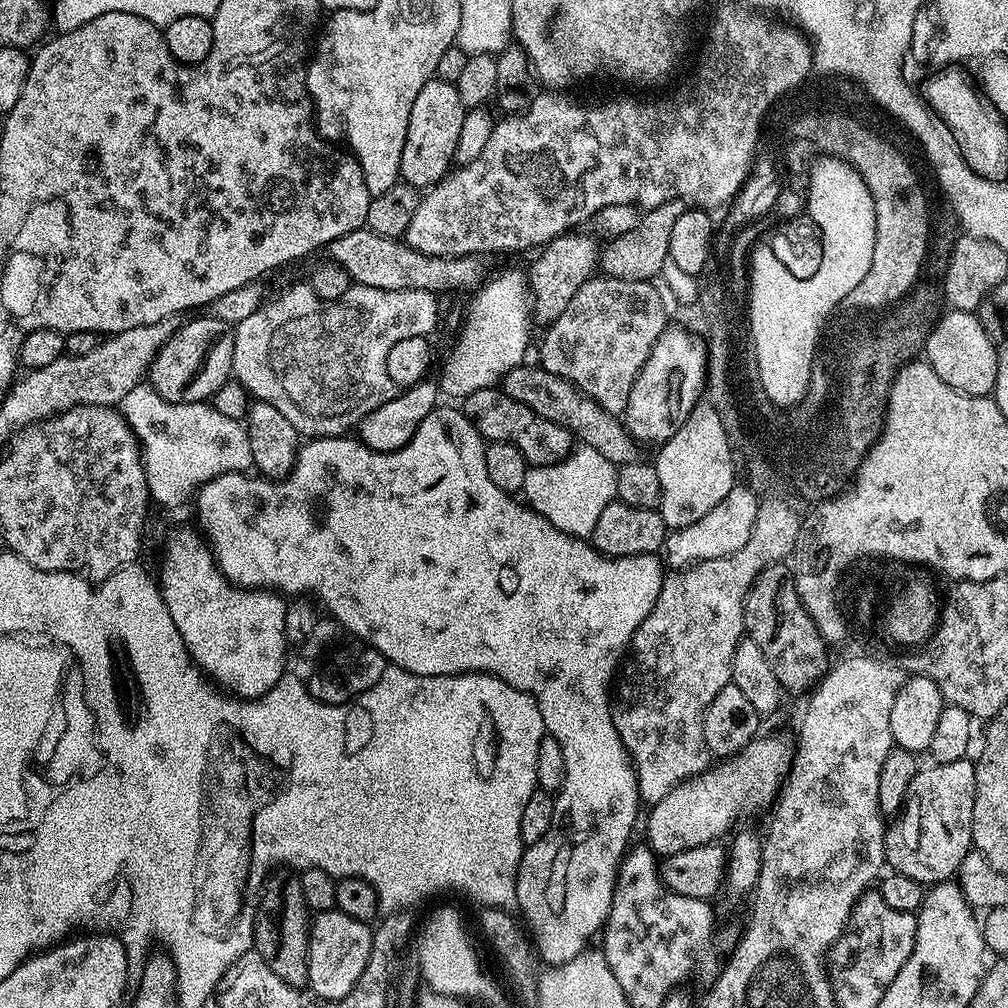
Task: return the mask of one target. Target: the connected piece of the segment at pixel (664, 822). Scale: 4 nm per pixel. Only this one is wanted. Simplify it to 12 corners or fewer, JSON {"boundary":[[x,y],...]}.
{"boundary":[[780,736],[651,805],[657,857],[711,844],[742,808],[775,801],[794,748]]}

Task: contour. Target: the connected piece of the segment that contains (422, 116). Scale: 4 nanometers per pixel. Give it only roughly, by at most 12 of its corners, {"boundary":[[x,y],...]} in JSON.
{"boundary":[[433,78],[410,109],[400,180],[427,190],[456,159],[465,111]]}

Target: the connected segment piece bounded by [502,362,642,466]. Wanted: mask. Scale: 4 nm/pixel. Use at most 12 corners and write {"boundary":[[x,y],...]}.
{"boundary":[[525,362],[505,372],[515,402],[617,466],[641,459],[619,415]]}

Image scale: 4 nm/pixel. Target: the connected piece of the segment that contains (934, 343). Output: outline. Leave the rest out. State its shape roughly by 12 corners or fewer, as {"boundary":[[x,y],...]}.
{"boundary":[[945,311],[924,343],[946,386],[991,393],[997,341],[976,312]]}

